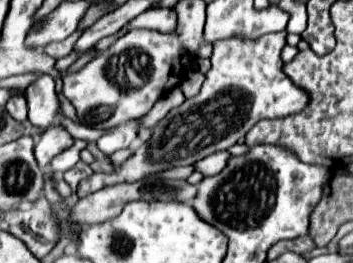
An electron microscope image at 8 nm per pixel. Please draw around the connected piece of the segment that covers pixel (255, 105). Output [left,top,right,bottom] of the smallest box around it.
[77,31,309,197]

